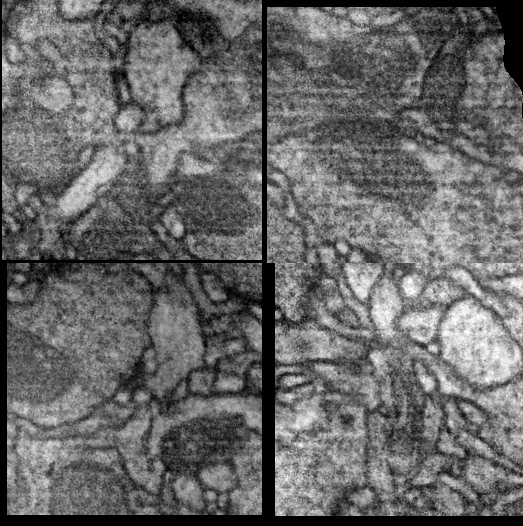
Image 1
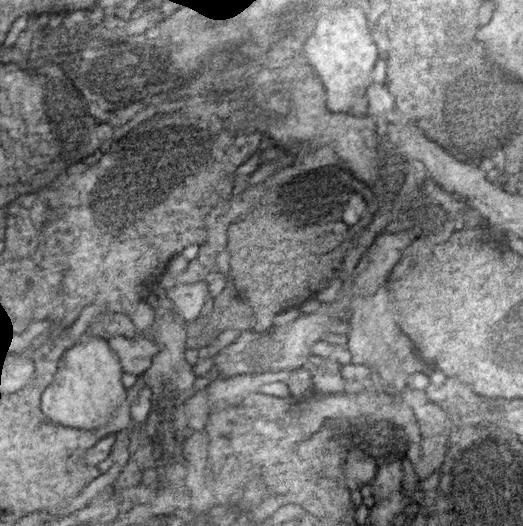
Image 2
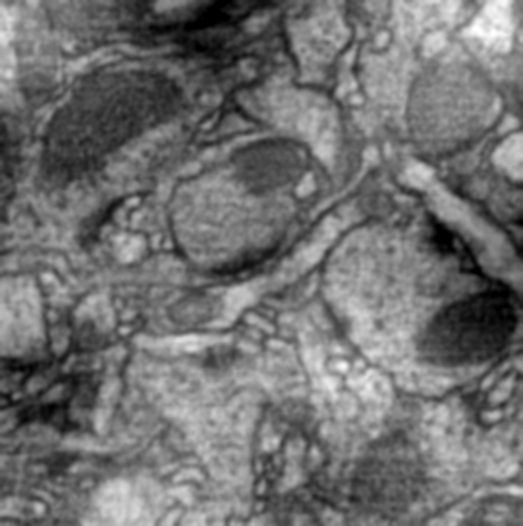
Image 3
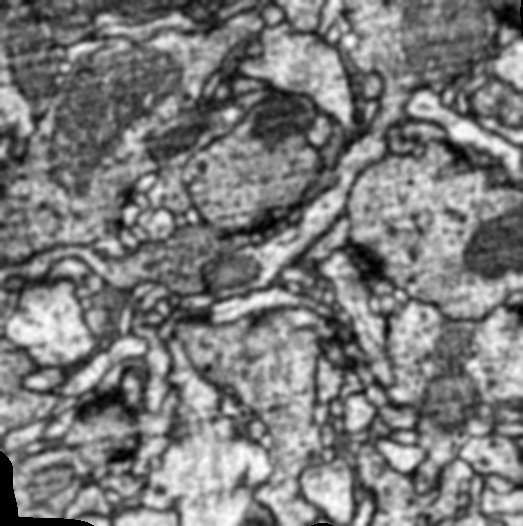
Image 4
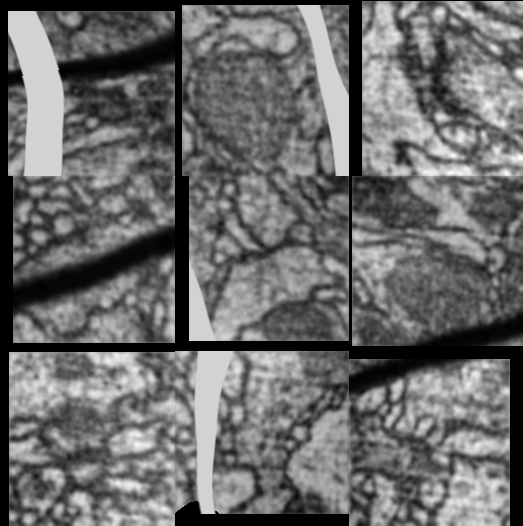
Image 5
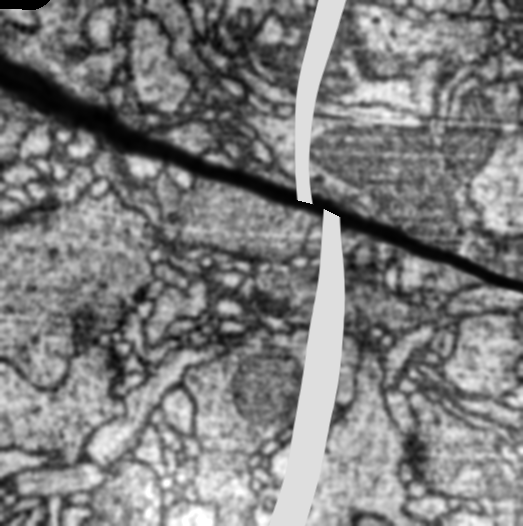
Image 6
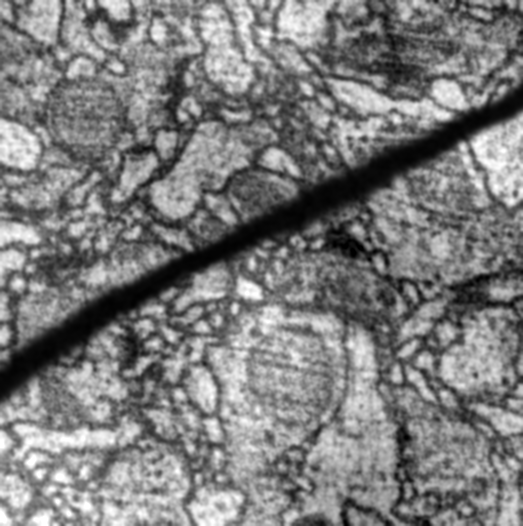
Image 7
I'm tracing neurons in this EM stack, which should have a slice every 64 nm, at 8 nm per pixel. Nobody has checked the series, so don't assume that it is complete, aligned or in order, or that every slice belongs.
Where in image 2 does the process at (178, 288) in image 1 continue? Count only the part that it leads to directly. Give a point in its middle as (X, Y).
(374, 322)

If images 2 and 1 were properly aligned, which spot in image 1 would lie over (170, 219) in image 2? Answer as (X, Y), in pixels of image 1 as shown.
(358, 213)

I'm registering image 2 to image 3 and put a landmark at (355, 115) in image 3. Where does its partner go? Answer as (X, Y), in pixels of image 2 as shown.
(392, 132)

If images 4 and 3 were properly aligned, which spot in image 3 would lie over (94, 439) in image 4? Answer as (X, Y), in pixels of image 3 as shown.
(32, 447)

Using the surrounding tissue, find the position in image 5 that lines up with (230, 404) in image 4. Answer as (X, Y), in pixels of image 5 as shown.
(335, 400)

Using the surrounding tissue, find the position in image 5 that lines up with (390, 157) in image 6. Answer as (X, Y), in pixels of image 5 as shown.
(453, 295)

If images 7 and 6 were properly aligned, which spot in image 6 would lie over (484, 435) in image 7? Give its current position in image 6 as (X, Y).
(494, 432)

